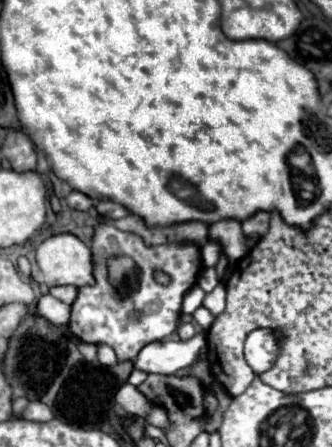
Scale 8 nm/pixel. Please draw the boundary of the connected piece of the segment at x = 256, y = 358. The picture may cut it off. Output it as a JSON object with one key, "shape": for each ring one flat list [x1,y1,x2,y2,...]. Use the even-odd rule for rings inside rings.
{"shape":[[258,329,248,335,248,363,256,373,272,367,276,351,278,351,278,337,274,337,272,331]]}

